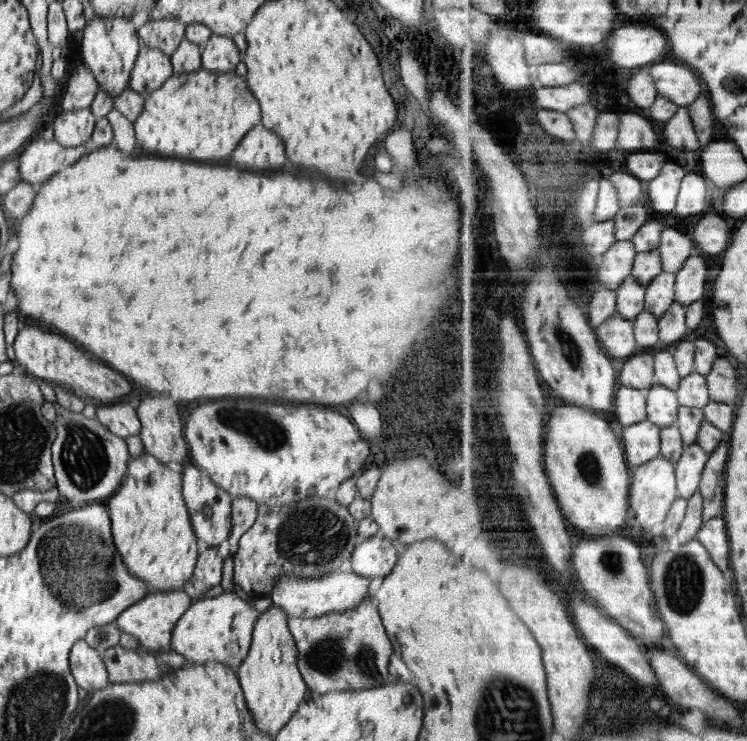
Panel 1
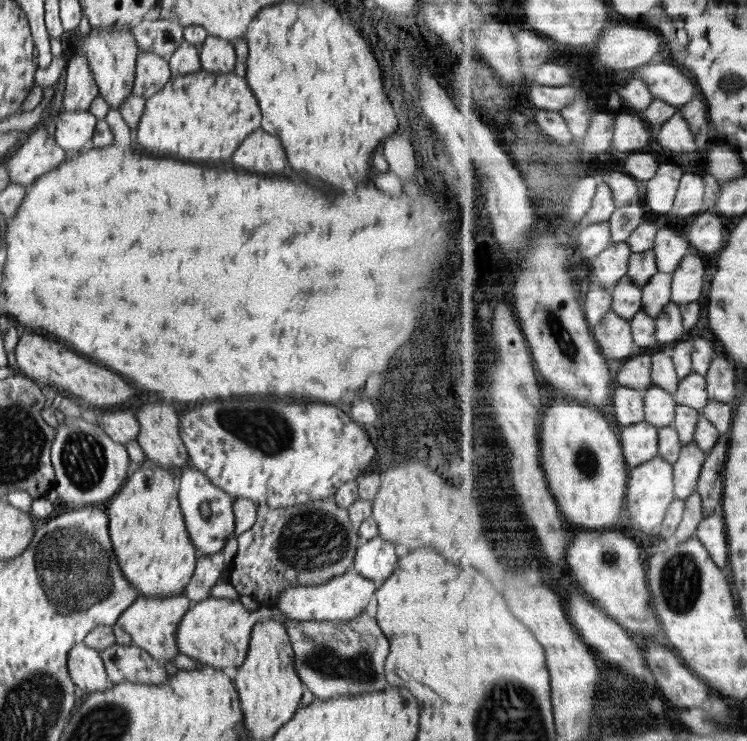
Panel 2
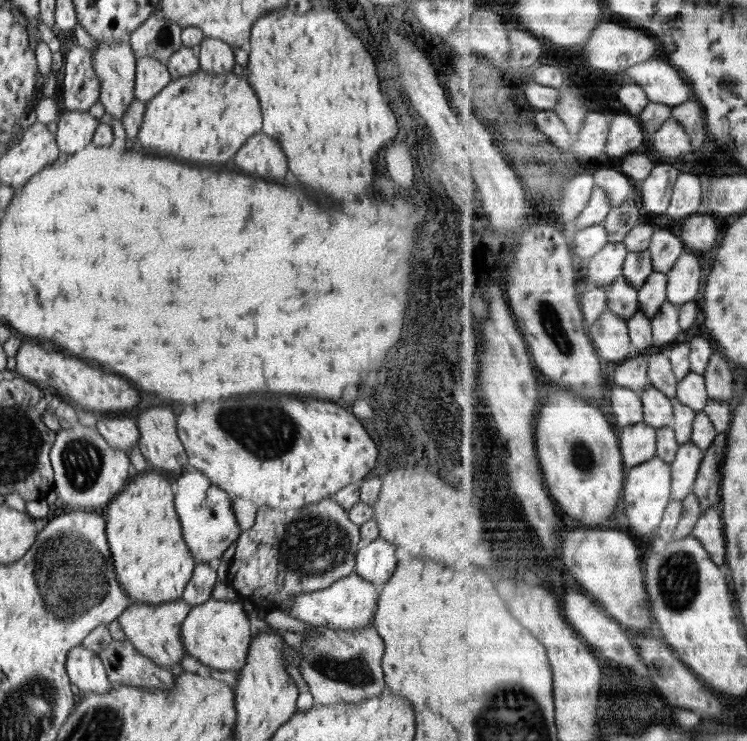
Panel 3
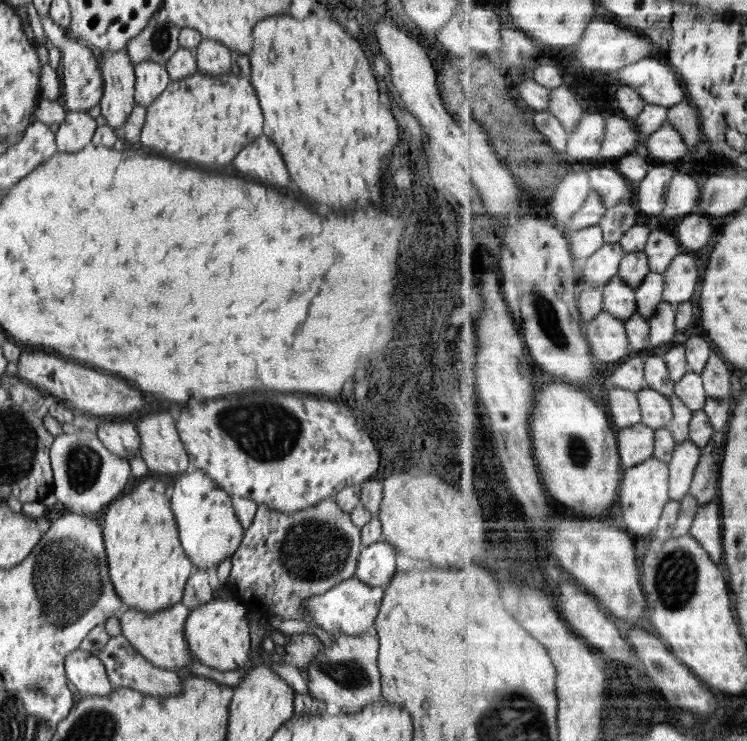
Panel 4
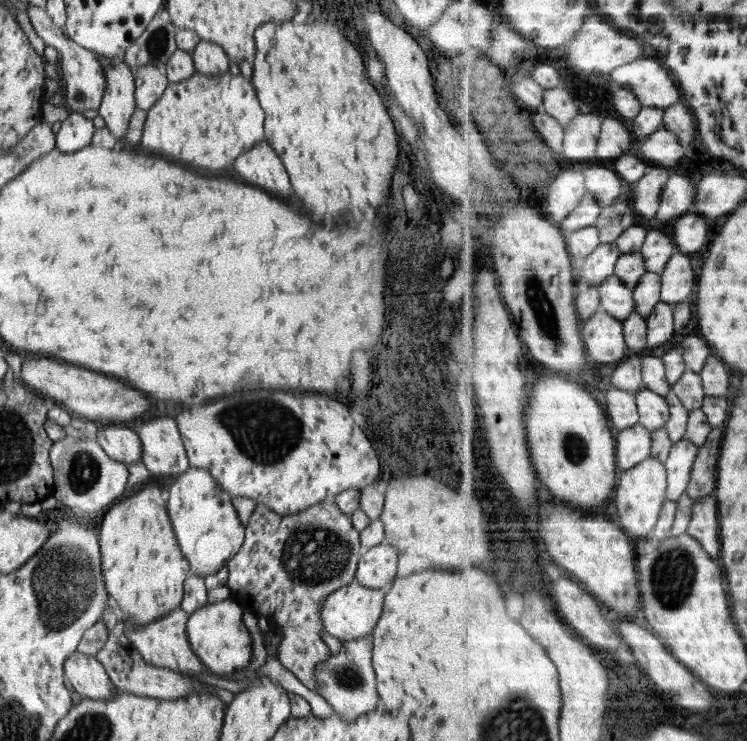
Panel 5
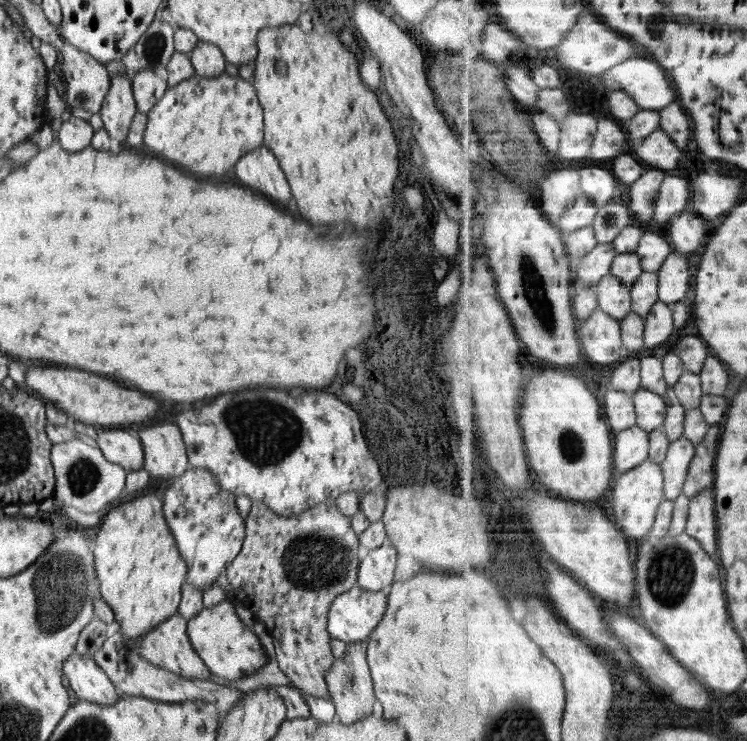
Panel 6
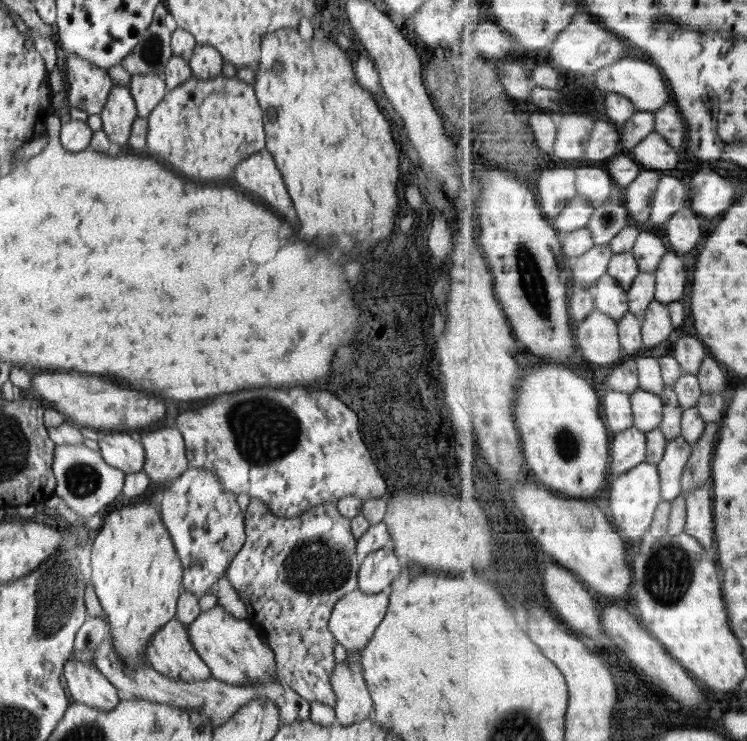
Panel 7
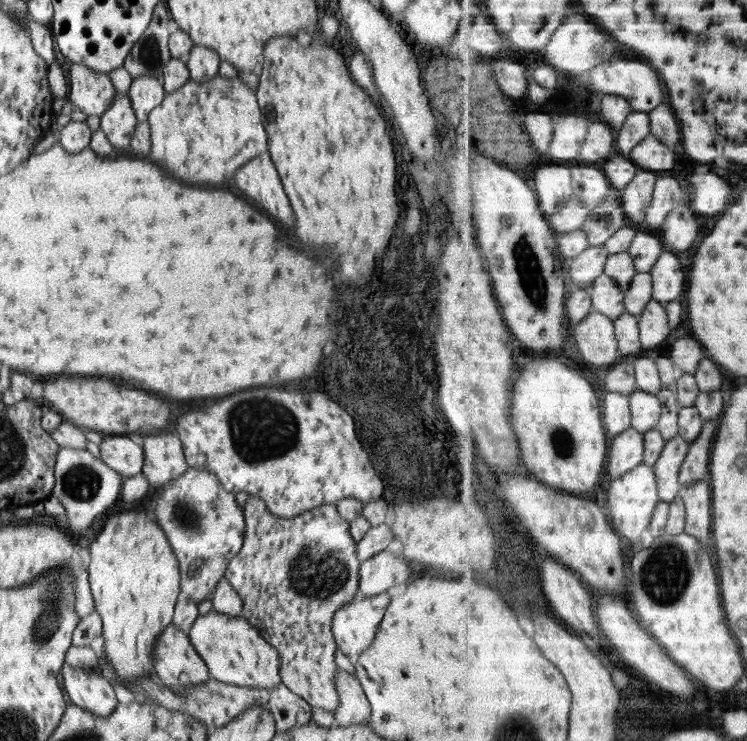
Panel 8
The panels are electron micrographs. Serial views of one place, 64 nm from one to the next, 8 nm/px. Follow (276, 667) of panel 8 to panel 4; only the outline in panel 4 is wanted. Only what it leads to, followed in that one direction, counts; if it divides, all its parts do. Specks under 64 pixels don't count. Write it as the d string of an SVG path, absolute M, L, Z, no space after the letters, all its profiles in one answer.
M234 598L212 601L189 611L183 633L189 648L196 660L213 670L234 670L246 666L250 656L250 629L247 619L248 609Z

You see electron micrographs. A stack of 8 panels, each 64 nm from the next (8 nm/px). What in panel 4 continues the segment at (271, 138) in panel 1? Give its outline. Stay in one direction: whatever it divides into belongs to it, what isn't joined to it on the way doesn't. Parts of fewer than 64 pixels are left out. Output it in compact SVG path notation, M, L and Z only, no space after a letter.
M260 136L256 142L250 142L236 158L234 166L242 172L248 174L250 178L270 184L276 188L288 188L290 176L286 170L286 164L276 150L276 146L270 142L270 138Z

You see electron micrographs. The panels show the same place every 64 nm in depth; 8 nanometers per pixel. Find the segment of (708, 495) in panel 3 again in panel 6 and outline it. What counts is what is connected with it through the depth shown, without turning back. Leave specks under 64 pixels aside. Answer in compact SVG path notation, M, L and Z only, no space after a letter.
M726 422L714 424L704 442L698 443L699 452L691 466L691 476L685 492L688 496L702 494L717 484L717 464L724 442Z

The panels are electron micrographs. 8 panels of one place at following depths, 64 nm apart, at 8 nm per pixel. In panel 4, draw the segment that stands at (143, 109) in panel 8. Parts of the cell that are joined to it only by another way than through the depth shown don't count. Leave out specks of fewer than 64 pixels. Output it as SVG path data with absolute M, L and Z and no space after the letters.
M140 62L135 66L135 102L145 109L170 84L168 71L156 62Z

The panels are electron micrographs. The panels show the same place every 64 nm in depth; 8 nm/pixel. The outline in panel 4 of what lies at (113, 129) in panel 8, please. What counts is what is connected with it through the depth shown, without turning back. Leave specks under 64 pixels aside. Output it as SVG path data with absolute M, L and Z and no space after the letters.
M125 50L103 52L98 62L103 78L103 95L99 102L106 125L121 131L135 102L135 66Z

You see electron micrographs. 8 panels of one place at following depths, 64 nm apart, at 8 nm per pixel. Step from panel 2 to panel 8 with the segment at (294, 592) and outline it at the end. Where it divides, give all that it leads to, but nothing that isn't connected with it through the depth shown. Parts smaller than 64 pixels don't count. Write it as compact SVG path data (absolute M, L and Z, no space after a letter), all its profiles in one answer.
M388 592L369 597L356 594L332 617L331 629L337 648L353 663L372 644L389 599Z

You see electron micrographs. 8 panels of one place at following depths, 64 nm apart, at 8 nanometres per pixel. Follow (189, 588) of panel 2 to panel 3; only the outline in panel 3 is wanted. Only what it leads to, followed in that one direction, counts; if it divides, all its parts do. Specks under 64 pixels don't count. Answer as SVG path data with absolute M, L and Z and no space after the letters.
M196 562L192 578L185 586L183 595L186 604L198 606L212 598L214 583L217 581L216 570L212 570L208 563Z

